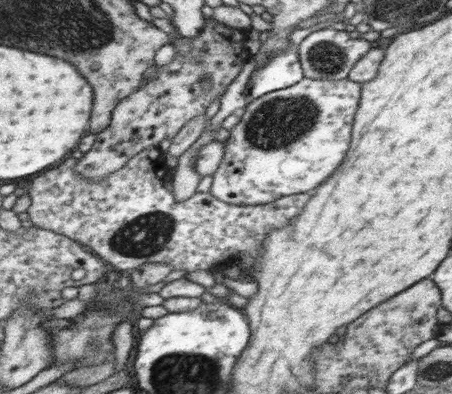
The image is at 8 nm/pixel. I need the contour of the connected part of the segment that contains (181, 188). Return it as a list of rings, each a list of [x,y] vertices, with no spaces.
[[[203,129],[199,138],[191,146],[177,157],[177,164],[172,174],[172,183],[174,195],[173,198],[177,202],[189,200],[192,194],[195,193],[195,187],[201,176],[194,166],[194,154],[204,144],[208,144],[215,138],[216,131]]]

